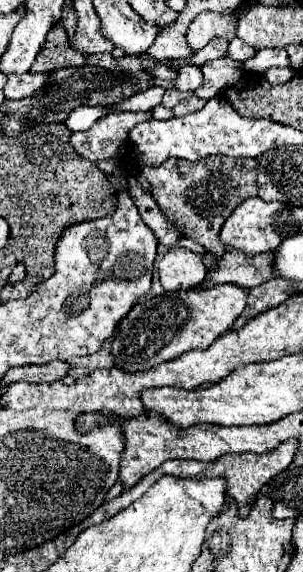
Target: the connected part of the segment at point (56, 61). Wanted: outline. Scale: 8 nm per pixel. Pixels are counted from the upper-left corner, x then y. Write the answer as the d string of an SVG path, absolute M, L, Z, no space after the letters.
M56 24L48 32L45 40L45 49L37 55L31 71L33 73L49 73L63 67L83 67L83 54L69 49L67 33L62 26Z

